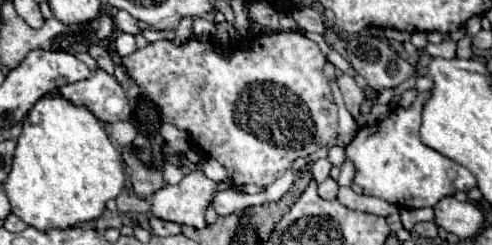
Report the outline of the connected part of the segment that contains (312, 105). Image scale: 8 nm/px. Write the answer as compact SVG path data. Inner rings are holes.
M295 32L259 34L259 42L253 42L247 48L235 46L233 52L223 52L217 44L213 46L211 42L191 40L185 46L173 46L169 40L161 40L161 42L155 42L155 44L147 44L145 48L141 48L141 50L123 58L123 66L127 68L131 78L143 88L143 94L149 96L149 100L153 100L161 108L163 122L171 122L177 128L191 134L193 140L195 140L195 146L199 146L209 158L215 158L219 164L223 164L237 184L255 184L255 186L273 184L297 158L307 158L313 152L317 152L321 146L329 146L337 138L337 104L333 102L329 80L323 74L323 64L325 64L325 56L319 50L319 46L313 40L309 40L307 36L301 36L301 34L295 34ZM245 94L247 94L247 104L239 104L239 100L243 100Z

